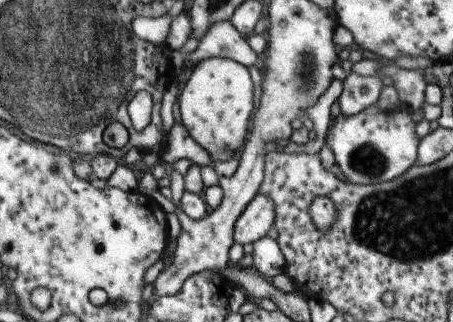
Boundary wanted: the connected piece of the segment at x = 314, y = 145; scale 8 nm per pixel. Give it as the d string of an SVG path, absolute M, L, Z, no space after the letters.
M332 78L328 89L324 91L322 97L318 97L318 101L314 105L310 105L305 115L312 121L312 129L315 131L315 138L307 141L305 144L295 144L291 140L282 140L277 142L277 149L284 154L317 154L325 142L326 132L329 126L330 105L342 91L342 84L339 80Z

